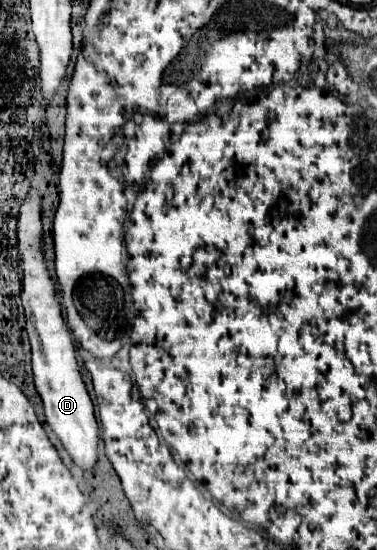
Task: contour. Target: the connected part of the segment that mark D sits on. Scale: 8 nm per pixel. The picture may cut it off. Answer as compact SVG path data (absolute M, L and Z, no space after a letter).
M35 190L29 192L29 198L21 206L19 214L19 266L23 274L21 300L27 318L27 334L31 342L31 364L35 388L45 406L45 418L51 430L61 440L65 452L71 460L85 472L95 472L99 462L99 426L93 414L93 402L79 374L75 360L75 346L71 334L61 318L61 306L55 298L55 284L49 278L49 272L41 254L41 208L39 196Z

